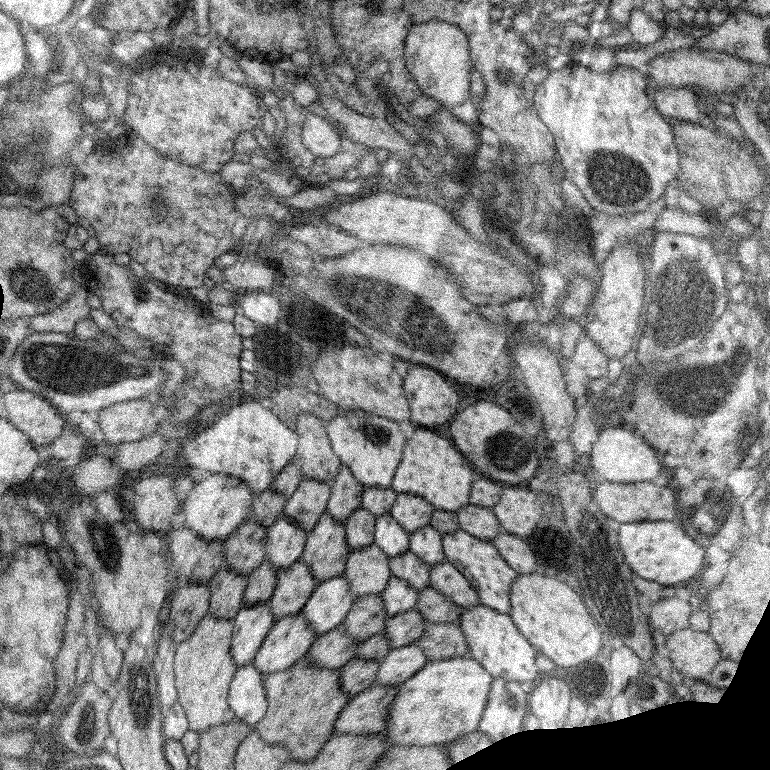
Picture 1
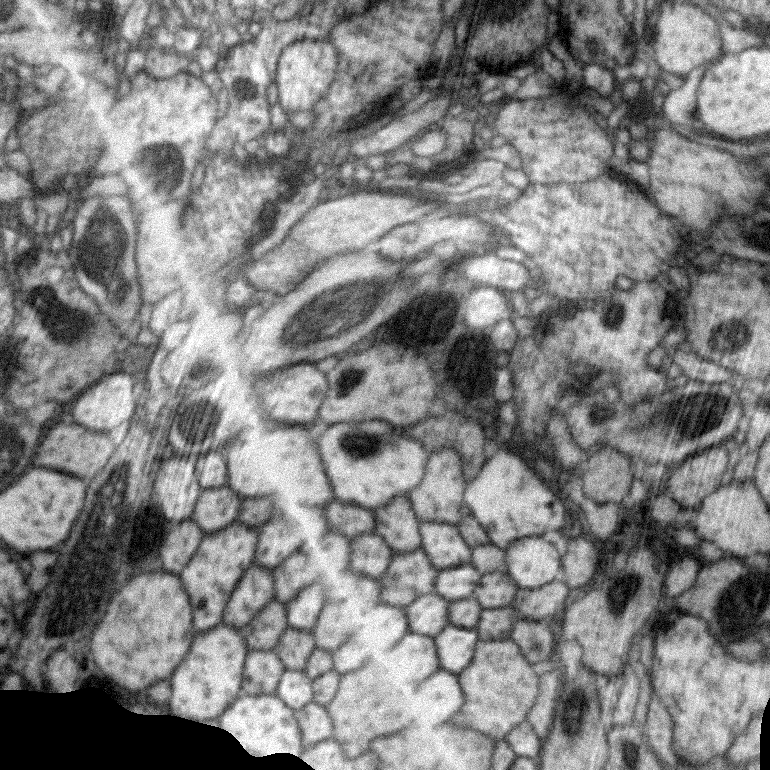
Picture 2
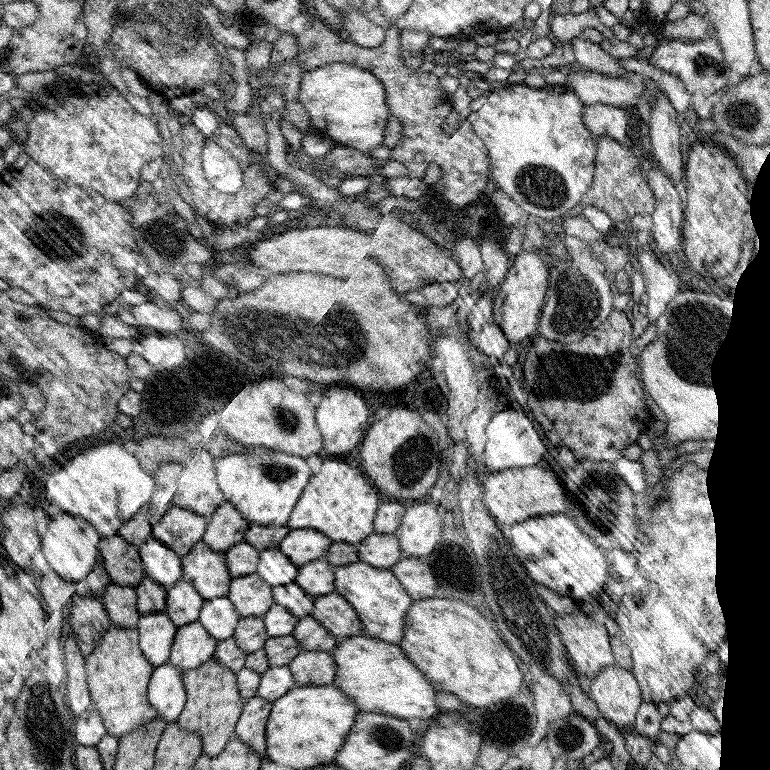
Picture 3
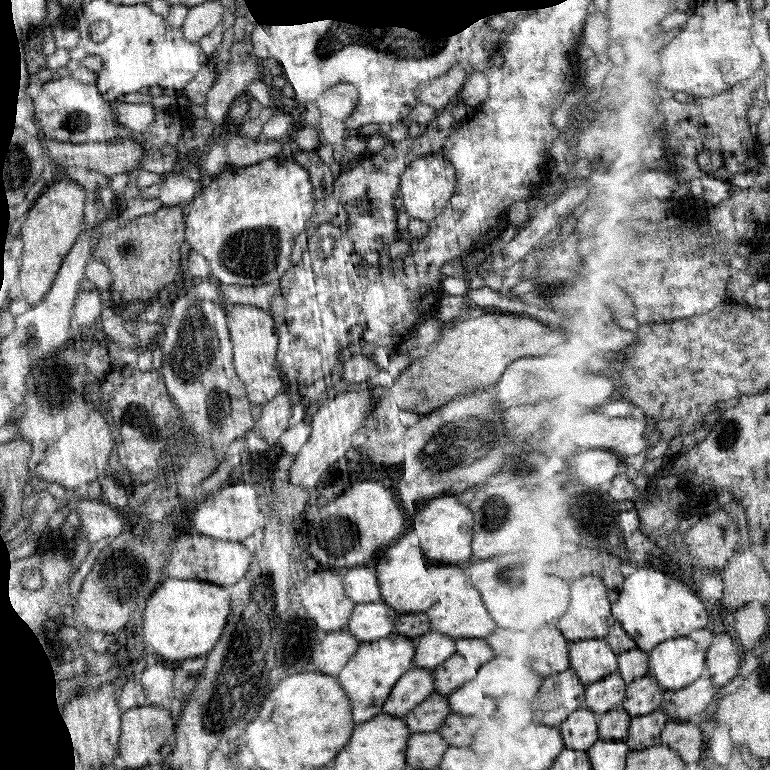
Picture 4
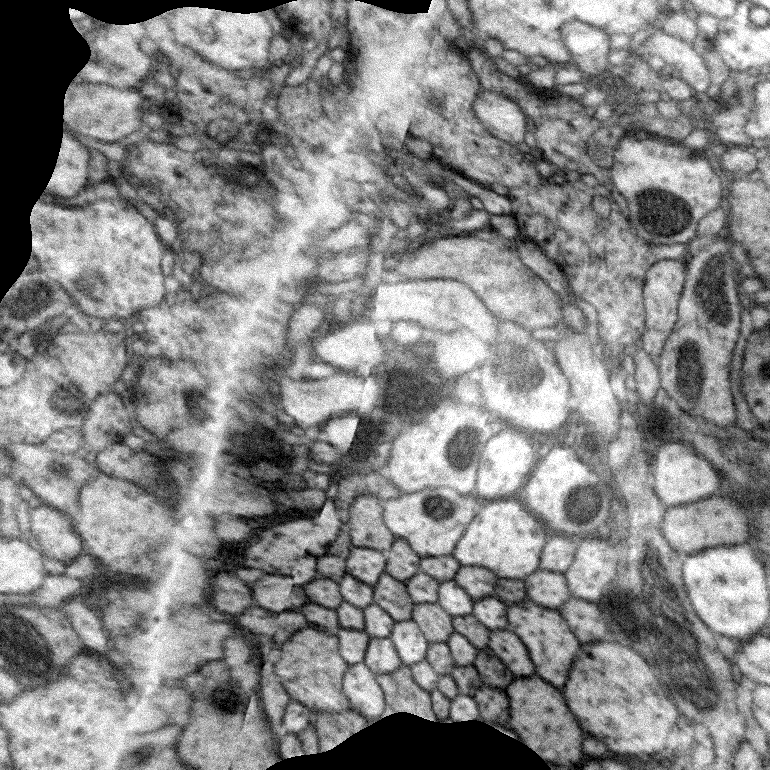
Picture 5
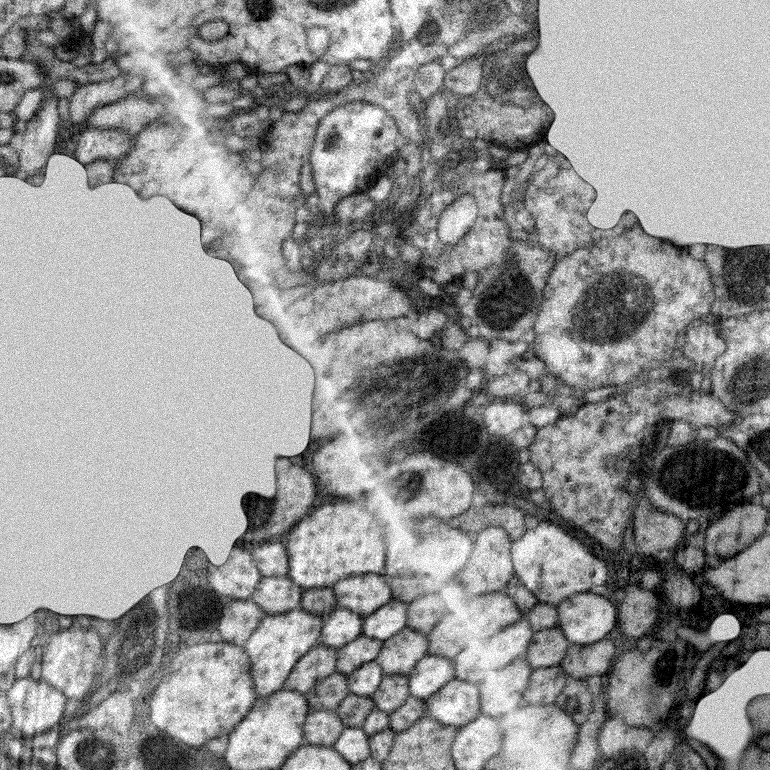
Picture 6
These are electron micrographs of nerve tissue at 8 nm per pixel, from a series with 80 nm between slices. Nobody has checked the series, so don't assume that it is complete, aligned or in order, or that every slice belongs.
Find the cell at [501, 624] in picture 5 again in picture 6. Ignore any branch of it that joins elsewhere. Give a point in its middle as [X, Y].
[342, 627]

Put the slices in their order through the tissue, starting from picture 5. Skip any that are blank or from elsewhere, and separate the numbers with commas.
5, 4, 2, 1, 3, 6

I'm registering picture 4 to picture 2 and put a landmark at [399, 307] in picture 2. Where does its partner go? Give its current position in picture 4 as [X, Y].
[528, 448]

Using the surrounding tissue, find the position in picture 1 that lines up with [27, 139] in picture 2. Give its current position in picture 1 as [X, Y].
[755, 175]

